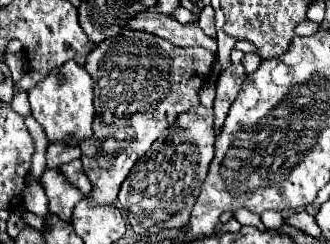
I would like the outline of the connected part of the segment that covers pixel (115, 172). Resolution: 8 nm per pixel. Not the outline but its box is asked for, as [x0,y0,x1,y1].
[81,30,213,204]

